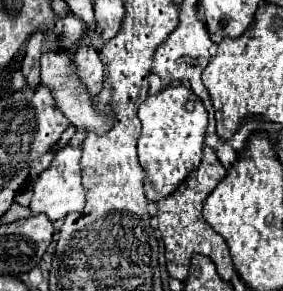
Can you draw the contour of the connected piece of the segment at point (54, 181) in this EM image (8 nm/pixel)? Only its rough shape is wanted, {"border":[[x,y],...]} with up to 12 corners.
{"border":[[65,146],[33,184],[51,222],[85,206],[81,146]]}

